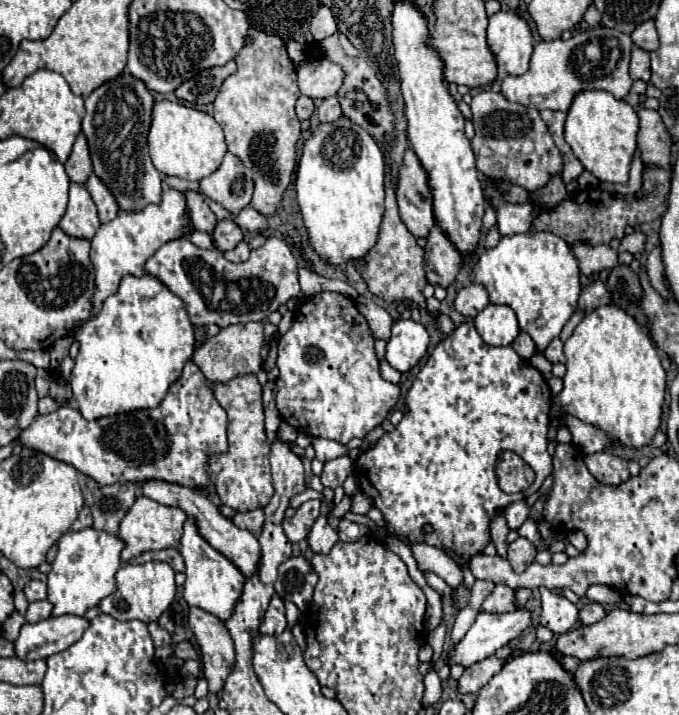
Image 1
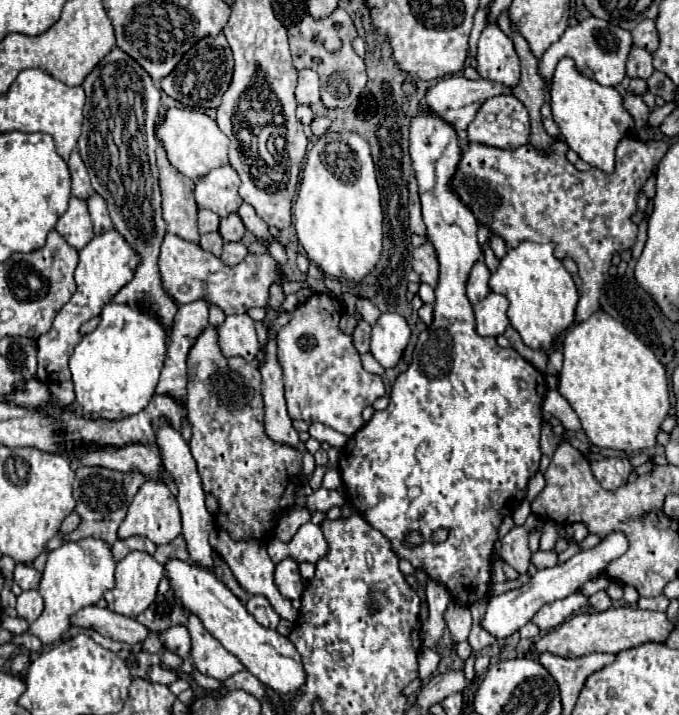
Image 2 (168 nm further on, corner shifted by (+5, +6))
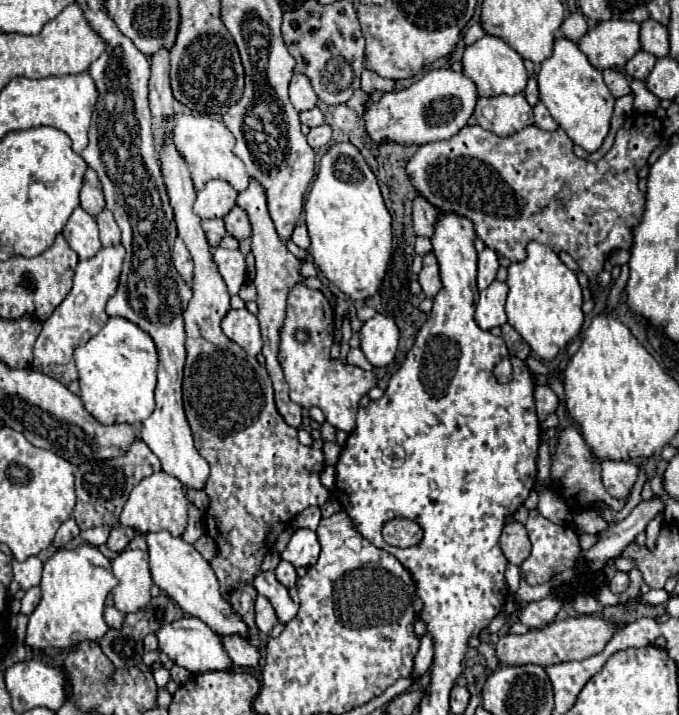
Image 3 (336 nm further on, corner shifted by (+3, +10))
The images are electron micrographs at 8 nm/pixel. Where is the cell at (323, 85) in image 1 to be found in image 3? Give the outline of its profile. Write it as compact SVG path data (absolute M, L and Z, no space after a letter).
M303 74L293 76L293 80L289 84L289 98L291 98L291 104L295 106L297 112L311 110L317 104L317 94L313 92L309 80Z

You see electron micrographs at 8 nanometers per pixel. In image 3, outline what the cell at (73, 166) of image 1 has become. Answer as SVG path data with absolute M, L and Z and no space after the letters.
M91 168L85 174L85 184L81 190L81 208L89 212L91 216L97 216L97 212L105 208L105 196L101 192L101 182L97 180L97 172L93 172Z

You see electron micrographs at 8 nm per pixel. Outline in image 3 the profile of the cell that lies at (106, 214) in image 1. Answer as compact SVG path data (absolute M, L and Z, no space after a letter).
M105 208L99 216L97 216L97 224L99 224L99 232L101 232L101 244L109 246L109 244L119 244L121 242L121 230L113 218L113 214Z

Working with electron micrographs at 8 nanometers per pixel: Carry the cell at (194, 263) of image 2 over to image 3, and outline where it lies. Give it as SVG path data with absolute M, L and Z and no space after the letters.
M181 238L175 240L175 246L171 250L171 258L173 258L173 264L175 264L177 272L183 276L183 280L187 284L191 284L191 280L193 280L193 260L191 260L189 250L187 250L187 246Z

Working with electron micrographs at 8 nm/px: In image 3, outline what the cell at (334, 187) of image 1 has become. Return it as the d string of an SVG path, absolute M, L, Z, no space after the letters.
M339 142L327 150L321 158L319 174L315 176L311 190L305 198L305 220L311 238L311 256L323 276L335 284L345 296L351 300L367 300L375 296L381 280L387 272L391 252L393 252L393 230L391 230L391 214L385 208L379 184L359 150L349 142Z

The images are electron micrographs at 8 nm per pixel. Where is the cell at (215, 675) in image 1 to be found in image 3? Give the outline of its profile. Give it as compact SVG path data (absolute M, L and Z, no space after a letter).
M229 636L223 638L223 646L229 652L229 658L233 660L235 666L239 668L257 668L259 660L261 660L261 652L257 646L249 644L249 640L245 640L245 636Z

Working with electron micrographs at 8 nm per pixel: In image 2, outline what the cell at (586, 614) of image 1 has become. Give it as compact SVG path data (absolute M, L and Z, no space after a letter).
M601 590L601 592L597 592L597 594L593 594L593 596L589 598L589 606L591 606L593 610L597 610L597 612L603 612L603 610L607 610L607 608L611 606L611 598L607 596L605 590Z

